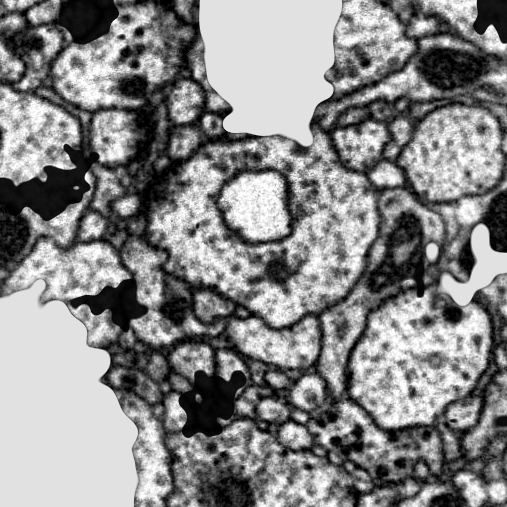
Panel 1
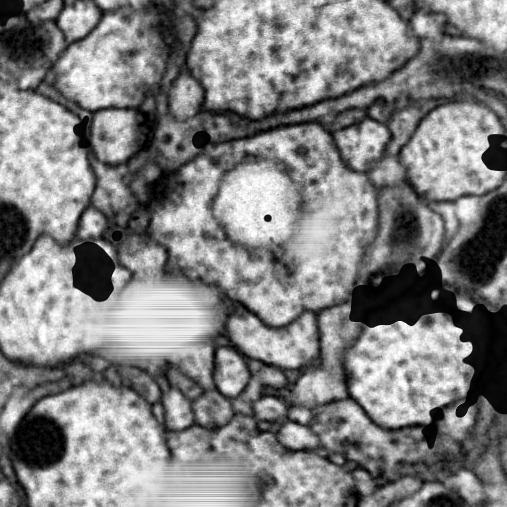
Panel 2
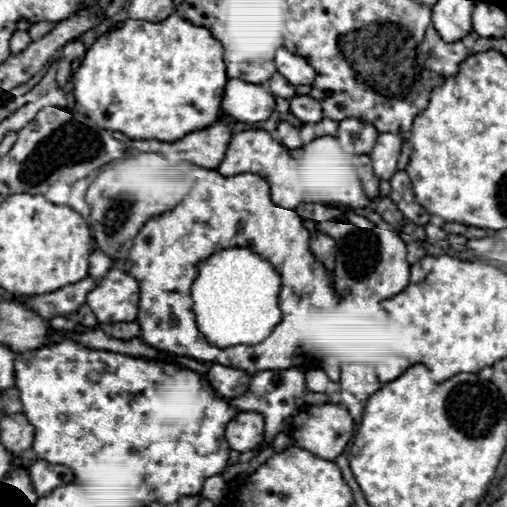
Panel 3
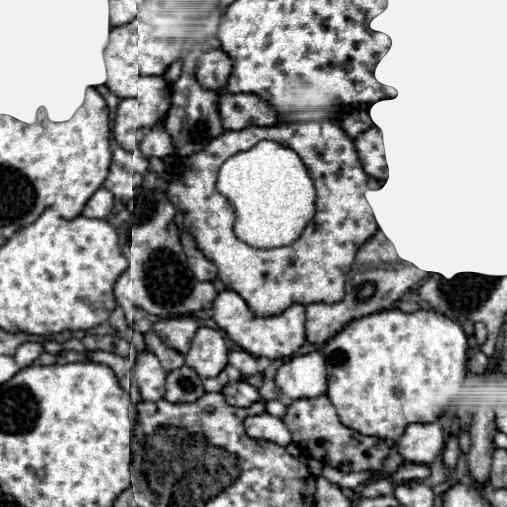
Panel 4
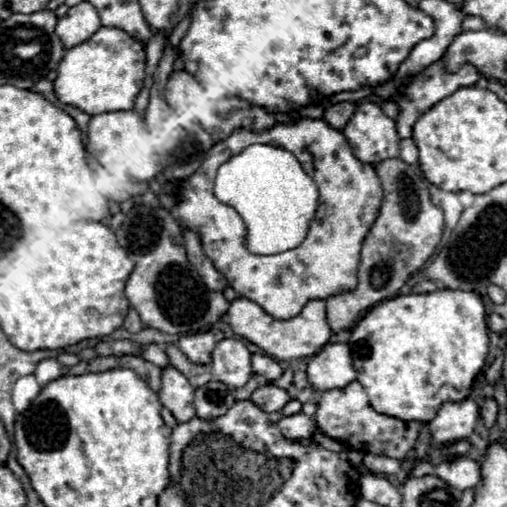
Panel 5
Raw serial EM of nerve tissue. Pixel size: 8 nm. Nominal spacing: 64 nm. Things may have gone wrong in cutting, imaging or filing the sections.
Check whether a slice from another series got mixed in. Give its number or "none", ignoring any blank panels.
none

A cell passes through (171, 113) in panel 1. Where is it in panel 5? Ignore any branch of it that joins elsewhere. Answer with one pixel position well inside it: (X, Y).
(184, 93)

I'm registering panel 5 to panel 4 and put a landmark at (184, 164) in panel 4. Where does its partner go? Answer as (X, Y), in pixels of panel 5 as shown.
(178, 182)

